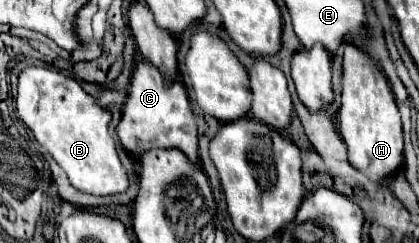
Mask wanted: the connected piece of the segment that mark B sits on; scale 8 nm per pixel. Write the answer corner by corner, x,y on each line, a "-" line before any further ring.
27,67
19,75
17,115
33,131
39,145
67,173
75,189
101,197
127,191
127,169
121,165
115,141
109,135
111,113
99,107
75,79
53,69

